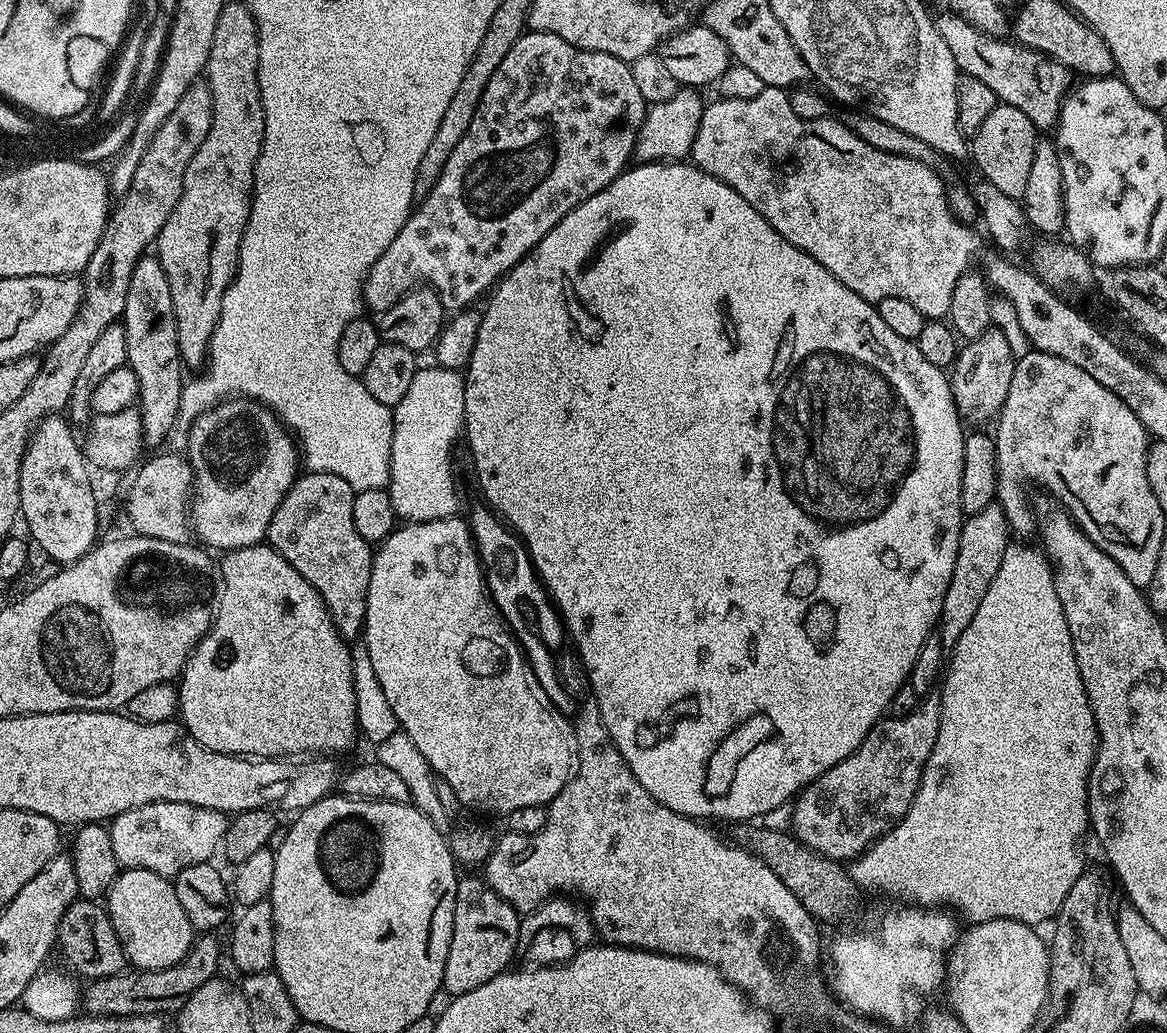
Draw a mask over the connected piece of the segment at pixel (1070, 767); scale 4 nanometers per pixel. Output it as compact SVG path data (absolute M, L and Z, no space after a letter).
M1009 543L1006 554L1002 554L1002 562L998 566L998 574L994 574L994 582L990 582L990 590L986 590L986 594L982 597L982 602L978 602L978 610L974 614L974 619L970 621L970 626L966 626L966 630L962 630L962 634L958 638L956 644L951 645L950 655L946 660L946 671L942 676L942 684L944 680L944 689L938 695L938 703L940 705L940 725L938 726L938 742L934 742L934 750L930 754L930 758L924 767L922 774L922 782L918 786L918 794L914 798L914 802L910 806L910 810L900 819L892 829L884 836L879 836L877 840L872 842L872 847L863 852L861 856L857 856L851 861L850 873L861 889L877 888L880 892L885 892L888 896L893 896L893 901L907 902L912 906L947 906L949 909L955 910L961 917L969 916L969 921L979 922L982 920L1017 920L1023 924L1031 924L1040 926L1043 920L1051 921L1055 917L1056 911L1062 906L1062 902L1066 898L1066 894L1070 894L1070 886L1074 886L1074 882L1078 882L1078 878L1086 871L1086 864L1080 857L1080 835L1089 831L1088 822L1088 775L1092 769L1092 763L1096 757L1096 746L1098 737L1096 734L1096 723L1094 722L1094 714L1092 707L1088 701L1086 690L1082 686L1082 674L1078 674L1078 662L1074 658L1074 646L1070 638L1070 626L1066 626L1066 614L1062 610L1062 602L1058 602L1058 590L1054 586L1054 578L1052 577L1052 566L1048 562L1047 556L1039 547L1031 548L1028 544Z

